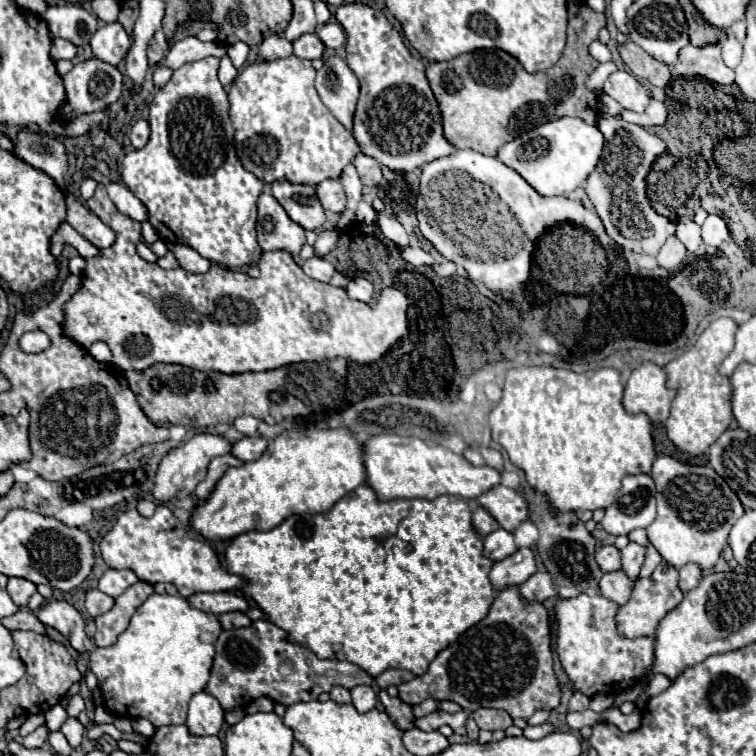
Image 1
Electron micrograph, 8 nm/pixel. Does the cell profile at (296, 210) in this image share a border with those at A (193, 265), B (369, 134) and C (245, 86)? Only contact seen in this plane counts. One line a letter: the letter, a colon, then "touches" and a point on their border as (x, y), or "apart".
A: apart
B: apart
C: touches (292, 182)

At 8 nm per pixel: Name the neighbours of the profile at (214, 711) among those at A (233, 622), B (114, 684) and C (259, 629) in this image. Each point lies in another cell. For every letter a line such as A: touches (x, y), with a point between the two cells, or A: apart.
A: apart
B: touches (188, 703)
C: touches (216, 698)

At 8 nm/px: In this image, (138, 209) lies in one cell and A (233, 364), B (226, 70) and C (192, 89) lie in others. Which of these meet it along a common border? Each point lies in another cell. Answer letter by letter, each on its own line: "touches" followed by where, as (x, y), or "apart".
A: touches (117, 207)
B: apart
C: touches (136, 197)

